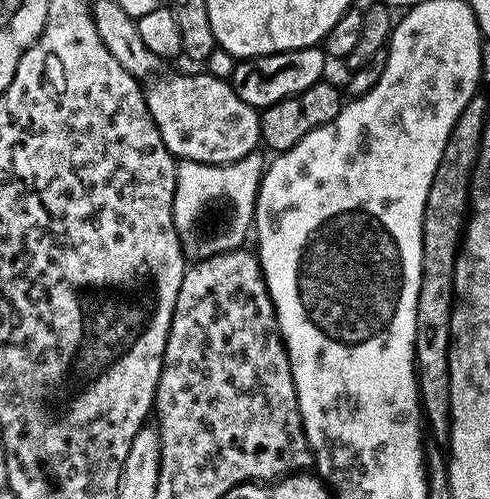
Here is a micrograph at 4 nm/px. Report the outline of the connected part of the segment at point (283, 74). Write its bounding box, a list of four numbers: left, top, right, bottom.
[230,47,329,110]

